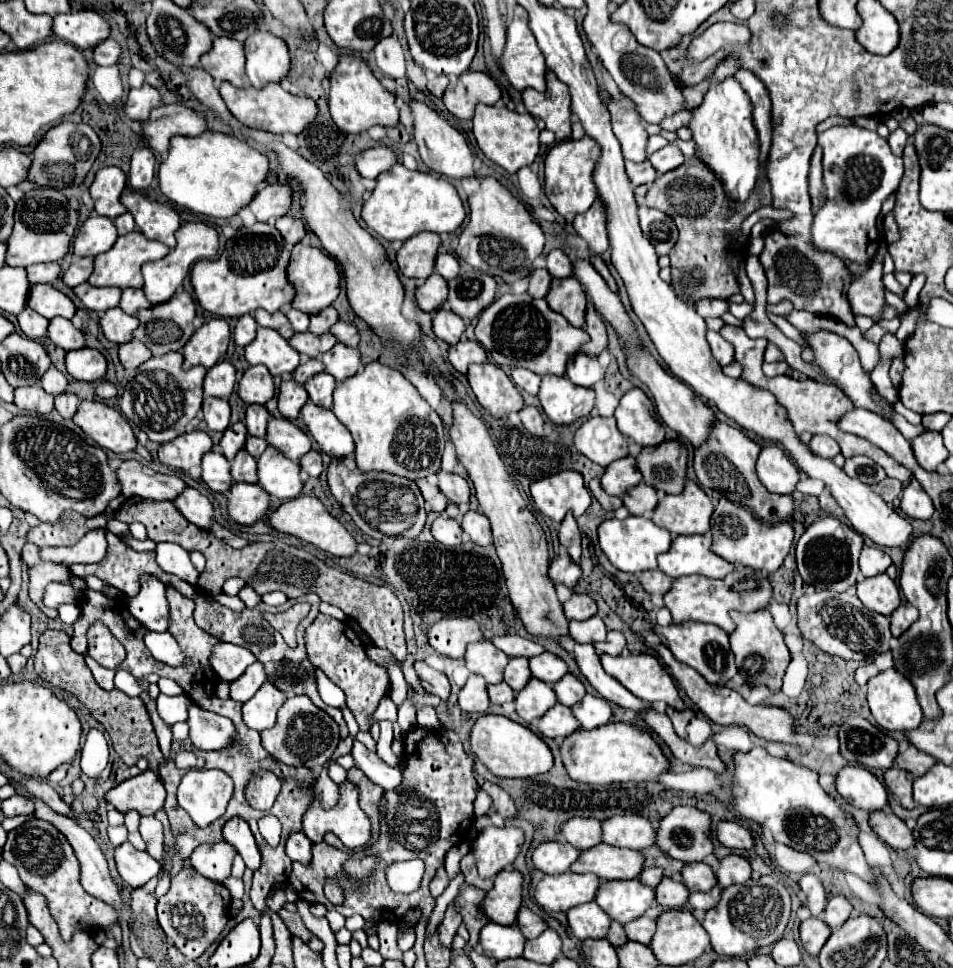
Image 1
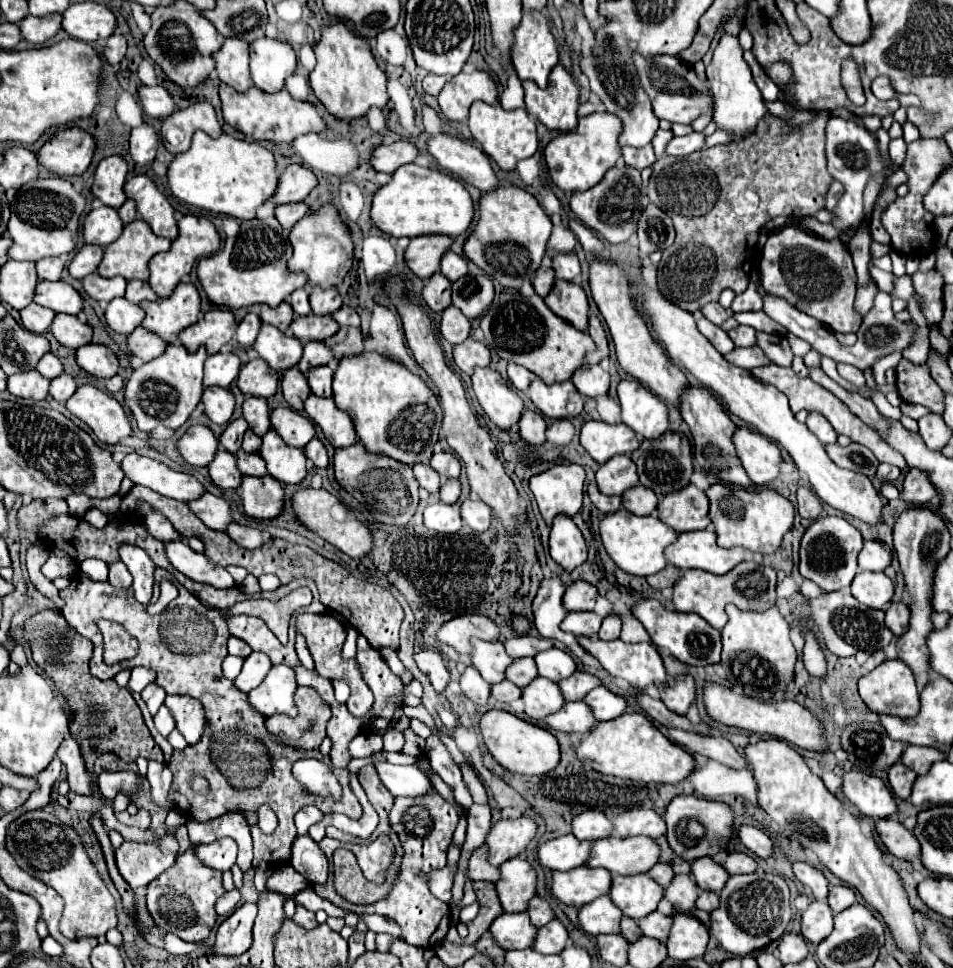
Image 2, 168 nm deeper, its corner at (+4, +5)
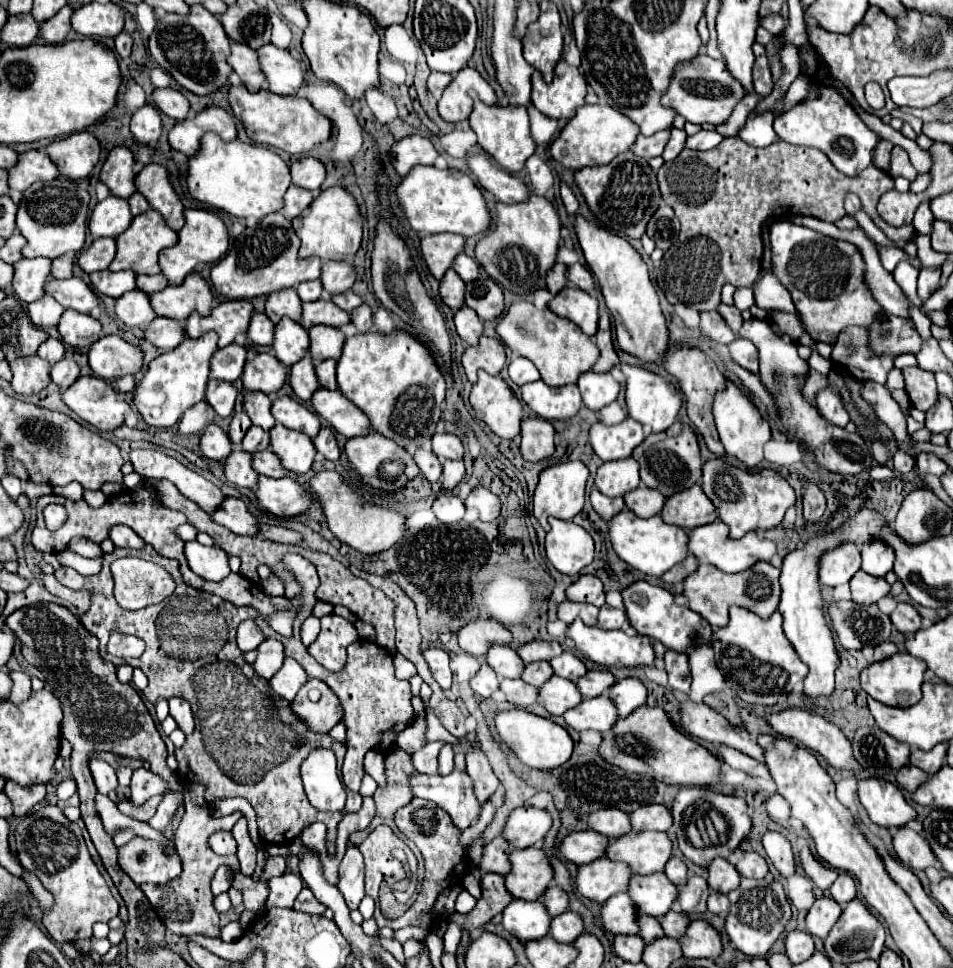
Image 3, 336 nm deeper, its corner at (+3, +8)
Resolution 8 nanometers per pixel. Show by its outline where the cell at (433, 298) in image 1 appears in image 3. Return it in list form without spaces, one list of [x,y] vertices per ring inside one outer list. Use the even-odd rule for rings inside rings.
[[[451,268],[443,280],[441,280],[441,298],[443,302],[453,308],[453,310],[459,310],[463,306],[463,292],[465,292],[465,282],[459,278],[459,274]]]

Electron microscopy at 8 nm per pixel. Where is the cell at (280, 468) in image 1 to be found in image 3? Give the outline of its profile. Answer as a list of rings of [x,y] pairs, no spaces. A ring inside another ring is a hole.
[[[275,424],[269,434],[271,450],[281,458],[283,468],[295,474],[305,474],[311,468],[317,450],[307,434],[285,428],[283,424]]]

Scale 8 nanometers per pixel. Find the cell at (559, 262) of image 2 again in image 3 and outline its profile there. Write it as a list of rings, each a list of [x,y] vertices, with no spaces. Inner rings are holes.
[[[581,264],[569,266],[567,278],[569,278],[569,282],[571,282],[573,286],[577,286],[577,288],[581,288],[581,290],[585,290],[585,292],[593,292],[593,290],[595,290],[595,282],[593,282],[591,272],[589,272],[585,266],[581,266]]]

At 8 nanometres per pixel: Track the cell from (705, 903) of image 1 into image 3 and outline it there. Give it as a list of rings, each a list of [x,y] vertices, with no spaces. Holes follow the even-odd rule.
[[[713,890],[707,904],[709,904],[709,912],[713,912],[713,914],[727,914],[729,912],[729,898],[721,892]]]

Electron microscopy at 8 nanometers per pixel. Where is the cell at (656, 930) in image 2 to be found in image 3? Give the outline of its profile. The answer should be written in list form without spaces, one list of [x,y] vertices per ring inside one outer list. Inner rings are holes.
[[[667,912],[663,918],[661,918],[661,926],[665,930],[665,936],[669,938],[681,938],[689,926],[689,918],[685,914],[677,914],[677,912]]]

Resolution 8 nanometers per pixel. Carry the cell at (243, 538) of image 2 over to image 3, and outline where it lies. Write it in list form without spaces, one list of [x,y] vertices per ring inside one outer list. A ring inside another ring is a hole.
[[[261,524],[259,534],[267,540],[273,542],[283,542],[283,544],[301,544],[301,534],[295,530],[289,530],[285,526],[275,526],[275,524]]]

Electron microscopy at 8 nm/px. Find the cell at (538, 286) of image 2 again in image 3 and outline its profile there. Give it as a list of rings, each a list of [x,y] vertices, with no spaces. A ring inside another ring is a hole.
[[[555,264],[547,272],[547,290],[555,296],[567,286],[567,266],[565,264]]]

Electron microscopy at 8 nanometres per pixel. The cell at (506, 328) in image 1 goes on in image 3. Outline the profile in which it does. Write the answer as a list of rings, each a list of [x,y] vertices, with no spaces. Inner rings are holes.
[[[527,300],[513,302],[505,310],[505,314],[499,318],[497,334],[505,346],[519,356],[529,358],[541,372],[541,380],[551,388],[575,384],[577,378],[583,372],[589,372],[599,358],[599,348],[587,334],[579,330],[579,326],[575,326],[571,320],[559,318],[549,308],[539,310]]]

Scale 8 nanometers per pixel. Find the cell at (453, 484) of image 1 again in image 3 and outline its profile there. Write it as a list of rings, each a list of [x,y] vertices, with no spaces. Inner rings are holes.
[[[443,432],[433,436],[433,452],[439,458],[449,458],[449,460],[461,460],[463,458],[463,440],[457,434]]]

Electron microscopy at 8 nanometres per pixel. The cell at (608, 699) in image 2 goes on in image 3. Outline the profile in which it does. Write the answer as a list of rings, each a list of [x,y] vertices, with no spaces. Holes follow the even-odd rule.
[[[625,678],[609,690],[609,698],[615,700],[615,706],[619,706],[619,716],[625,718],[639,706],[647,704],[647,688],[637,678]]]

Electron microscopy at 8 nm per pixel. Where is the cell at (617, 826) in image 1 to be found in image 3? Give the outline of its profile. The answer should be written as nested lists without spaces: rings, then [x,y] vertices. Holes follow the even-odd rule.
[[[647,804],[631,814],[633,830],[659,830],[665,832],[673,824],[671,810],[663,804]]]

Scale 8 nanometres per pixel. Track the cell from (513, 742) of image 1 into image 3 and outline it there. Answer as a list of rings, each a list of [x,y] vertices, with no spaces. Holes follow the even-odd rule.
[[[515,708],[515,710],[497,714],[495,724],[497,724],[497,732],[499,732],[501,740],[517,754],[517,758],[521,762],[525,762],[531,768],[551,770],[551,768],[565,764],[573,754],[573,738],[569,736],[569,732],[563,726],[555,724],[549,718],[541,718],[527,710]]]

